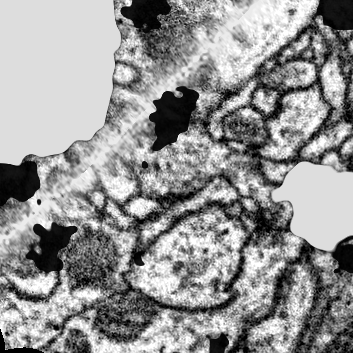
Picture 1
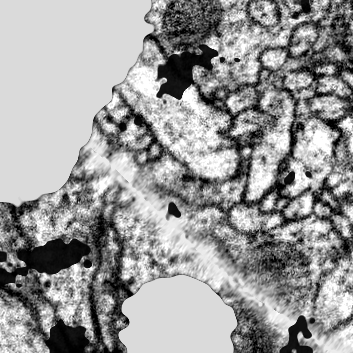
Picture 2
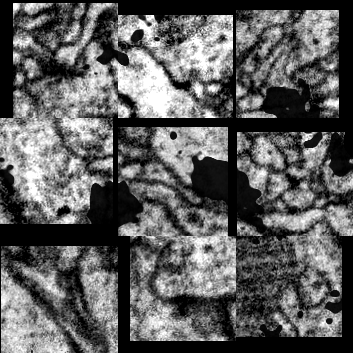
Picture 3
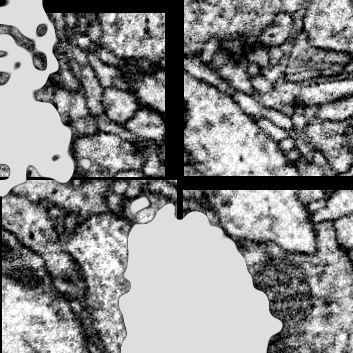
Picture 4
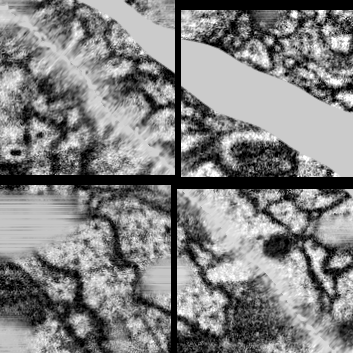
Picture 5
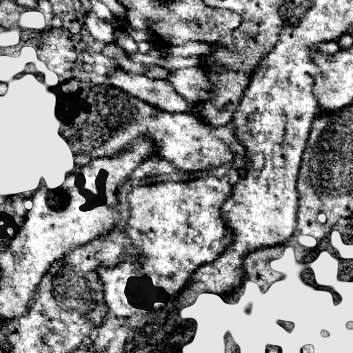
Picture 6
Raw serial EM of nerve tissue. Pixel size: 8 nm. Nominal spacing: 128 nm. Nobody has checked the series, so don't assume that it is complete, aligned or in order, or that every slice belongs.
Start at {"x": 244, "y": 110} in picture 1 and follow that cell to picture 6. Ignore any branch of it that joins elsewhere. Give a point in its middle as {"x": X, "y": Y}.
{"x": 162, "y": 95}

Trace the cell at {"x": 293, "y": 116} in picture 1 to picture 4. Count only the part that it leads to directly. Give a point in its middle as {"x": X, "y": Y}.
{"x": 98, "y": 158}

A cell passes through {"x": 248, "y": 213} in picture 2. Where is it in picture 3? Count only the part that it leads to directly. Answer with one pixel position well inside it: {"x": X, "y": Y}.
{"x": 297, "y": 222}

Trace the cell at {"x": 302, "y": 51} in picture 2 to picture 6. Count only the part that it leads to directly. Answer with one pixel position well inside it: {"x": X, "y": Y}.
{"x": 101, "y": 30}

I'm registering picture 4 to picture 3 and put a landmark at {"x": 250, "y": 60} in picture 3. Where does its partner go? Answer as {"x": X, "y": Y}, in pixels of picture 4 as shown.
{"x": 272, "y": 50}

